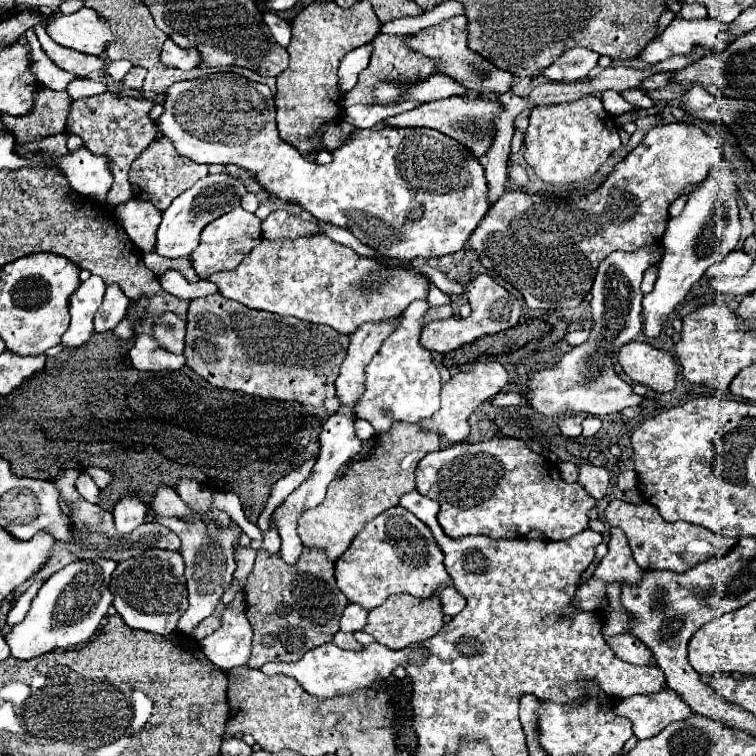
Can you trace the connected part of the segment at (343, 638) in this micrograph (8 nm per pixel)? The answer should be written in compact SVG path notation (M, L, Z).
M337 631L333 635L333 643L337 647L341 647L341 649L361 649L361 645L353 639L353 635L351 633L343 633L343 631Z

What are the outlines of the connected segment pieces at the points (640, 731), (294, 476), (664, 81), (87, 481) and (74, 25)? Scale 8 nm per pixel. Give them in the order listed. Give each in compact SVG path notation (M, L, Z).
M673 689L621 699L621 703L615 707L615 713L633 723L633 733L637 739L649 739L667 725L695 715Z
M315 457L311 461L305 461L303 465L299 465L299 469L293 469L289 475L285 475L283 479L279 479L275 485L273 485L273 491L271 491L271 497L265 505L265 509L261 511L259 515L259 529L265 533L267 531L267 523L269 523L269 517L273 515L273 511L277 509L277 505L281 505L281 501L287 499L289 493L293 493L309 475L311 475L311 469L315 465Z
M655 73L655 75L647 77L647 79L641 83L643 89L663 89L663 87L667 87L667 85L671 85L671 75L669 75L669 73Z
M79 475L77 479L77 491L81 493L83 499L91 501L91 503L97 503L97 497L99 497L99 487L93 483L93 479L89 475Z
M87 7L71 15L47 15L45 29L55 43L87 55L101 55L111 41L109 25Z

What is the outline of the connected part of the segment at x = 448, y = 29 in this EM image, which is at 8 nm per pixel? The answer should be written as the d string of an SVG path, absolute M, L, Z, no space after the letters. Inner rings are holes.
M463 15L445 19L439 25L433 25L433 27L417 31L413 35L407 35L405 43L407 43L409 49L413 49L417 53L423 53L425 57L429 57L437 65L437 69L441 73L449 75L459 85L463 83L463 87L469 89L469 91L483 91L483 93L497 91L497 93L507 93L507 91L511 91L511 87L515 83L515 77L509 71L497 69L485 57L481 57L479 53L475 53L475 51L469 49L469 45L467 45L467 17L463 17Z

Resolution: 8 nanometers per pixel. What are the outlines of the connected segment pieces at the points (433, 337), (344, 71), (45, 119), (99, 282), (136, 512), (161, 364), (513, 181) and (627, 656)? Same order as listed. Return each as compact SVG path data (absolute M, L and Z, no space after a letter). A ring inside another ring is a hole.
M477 275L469 285L469 305L471 305L471 315L469 317L449 317L443 321L433 321L429 323L423 333L421 333L421 345L425 349L435 349L439 353L449 353L453 349L459 349L463 345L475 343L477 339L485 335L493 335L499 331L505 331L509 327L515 327L519 317L521 317L521 303L515 295L511 295L507 289L503 289L495 279L489 275Z
M367 43L367 45L363 45L363 47L355 49L355 51L349 51L349 53L341 59L337 75L339 75L339 89L343 94L355 87L359 73L369 65L371 51L373 51L373 47Z
M39 89L35 93L35 107L29 115L23 117L7 117L1 115L3 125L11 131L17 145L41 141L45 137L57 135L65 131L65 119L71 107L71 97L67 91L53 91L53 89Z
M91 275L81 287L69 297L69 313L71 325L63 333L61 343L65 347L79 347L85 343L93 333L93 315L99 309L105 293L105 281L97 275Z
M123 497L113 509L113 519L117 533L127 535L147 519L147 505L139 497Z
M141 335L133 349L129 351L129 359L139 371L177 371L185 365L183 355L175 355L157 345L151 335Z
M513 159L509 161L509 179L507 179L507 185L505 185L505 191L519 191L521 187L525 187L529 183L529 175L525 171L523 165L517 165Z
M619 633L619 637L611 637L611 641L607 641L607 645L611 647L611 651L633 665L649 665L651 661L651 651L631 633Z

